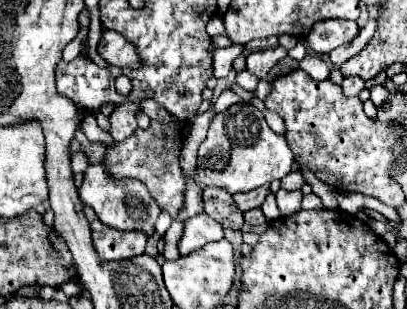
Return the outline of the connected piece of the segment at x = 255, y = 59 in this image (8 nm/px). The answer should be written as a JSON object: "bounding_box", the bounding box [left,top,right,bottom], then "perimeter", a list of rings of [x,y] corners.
{"bounding_box":[247,46,287,78],"perimeter":[[[281,46],[269,48],[269,50],[259,50],[259,52],[249,52],[247,54],[247,70],[257,78],[265,78],[267,72],[285,56],[287,56],[287,50]]]}

